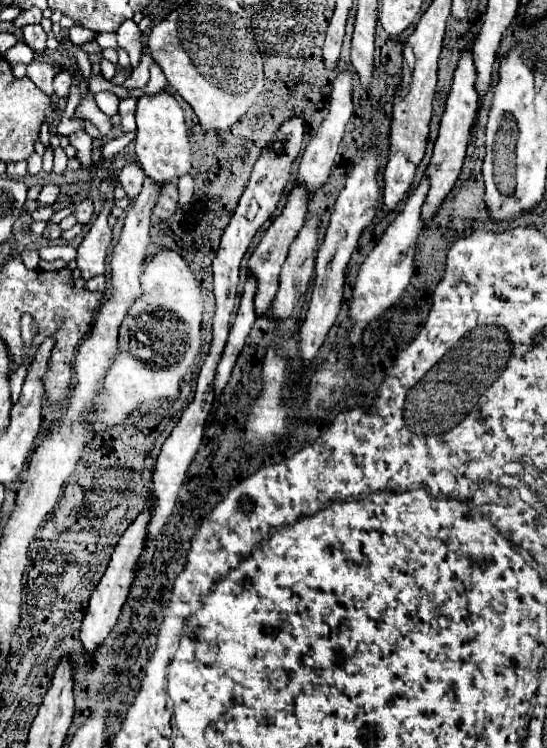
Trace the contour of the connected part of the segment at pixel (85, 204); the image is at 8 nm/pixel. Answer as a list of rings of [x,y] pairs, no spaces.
[[[82,199],[82,201],[78,201],[78,203],[70,203],[68,207],[60,209],[58,213],[54,213],[50,221],[60,223],[60,221],[62,221],[64,217],[68,217],[68,215],[74,215],[78,223],[88,225],[88,223],[92,221],[92,215],[94,215],[94,203],[92,203],[90,199]]]

